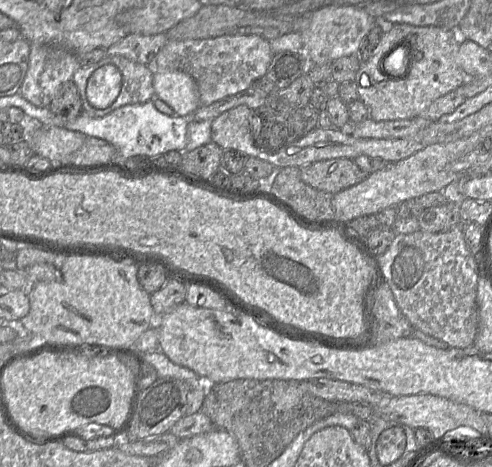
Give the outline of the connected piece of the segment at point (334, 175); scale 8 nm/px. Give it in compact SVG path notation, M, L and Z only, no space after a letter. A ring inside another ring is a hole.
M346 158L317 161L300 168L300 177L304 183L330 194L350 188L367 176L354 160Z

